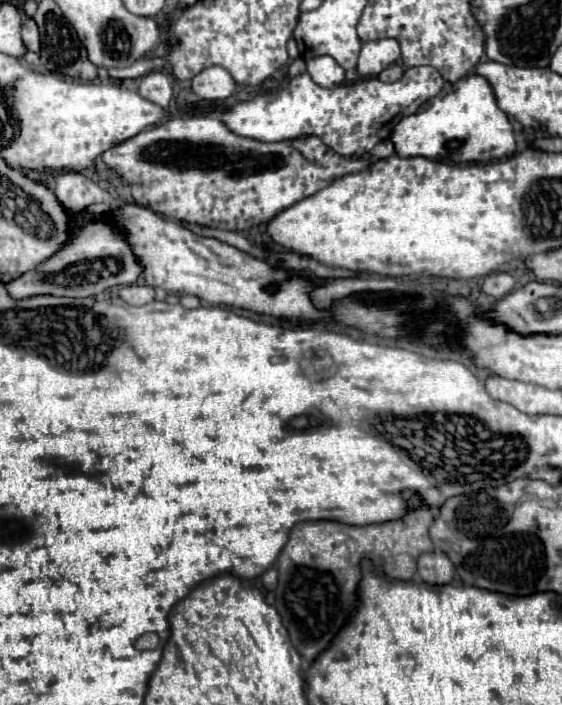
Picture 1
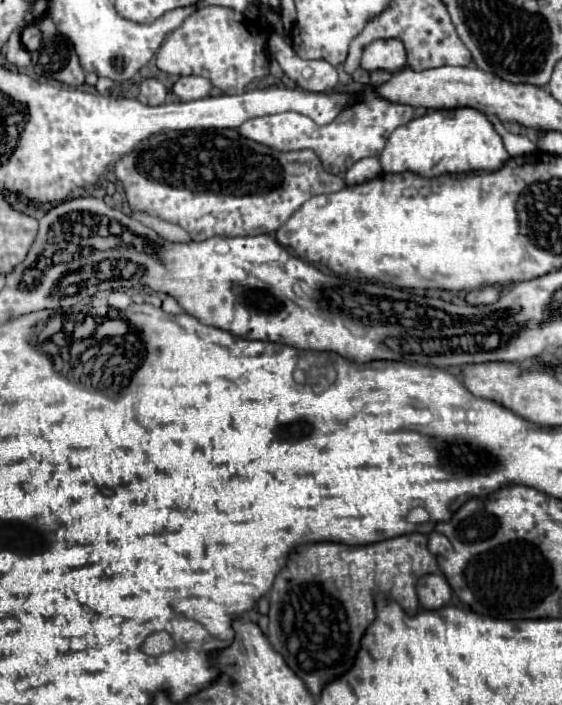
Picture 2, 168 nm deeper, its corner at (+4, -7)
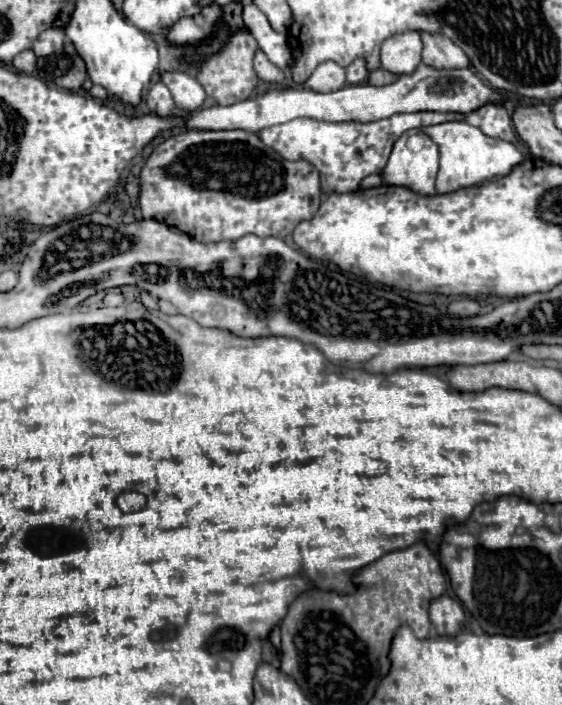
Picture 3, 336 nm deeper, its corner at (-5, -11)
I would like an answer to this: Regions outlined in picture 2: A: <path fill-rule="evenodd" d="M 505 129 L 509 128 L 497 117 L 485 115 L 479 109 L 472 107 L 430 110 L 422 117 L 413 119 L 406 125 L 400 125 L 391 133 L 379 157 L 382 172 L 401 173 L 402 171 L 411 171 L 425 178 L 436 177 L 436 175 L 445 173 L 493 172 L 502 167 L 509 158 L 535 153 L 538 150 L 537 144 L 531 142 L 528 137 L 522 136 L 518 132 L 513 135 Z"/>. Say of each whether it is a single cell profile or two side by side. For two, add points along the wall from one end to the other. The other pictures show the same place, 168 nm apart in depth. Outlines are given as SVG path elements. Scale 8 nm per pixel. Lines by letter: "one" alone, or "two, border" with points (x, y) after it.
A: two, border (488, 116), (487, 118), (501, 137), (510, 157)

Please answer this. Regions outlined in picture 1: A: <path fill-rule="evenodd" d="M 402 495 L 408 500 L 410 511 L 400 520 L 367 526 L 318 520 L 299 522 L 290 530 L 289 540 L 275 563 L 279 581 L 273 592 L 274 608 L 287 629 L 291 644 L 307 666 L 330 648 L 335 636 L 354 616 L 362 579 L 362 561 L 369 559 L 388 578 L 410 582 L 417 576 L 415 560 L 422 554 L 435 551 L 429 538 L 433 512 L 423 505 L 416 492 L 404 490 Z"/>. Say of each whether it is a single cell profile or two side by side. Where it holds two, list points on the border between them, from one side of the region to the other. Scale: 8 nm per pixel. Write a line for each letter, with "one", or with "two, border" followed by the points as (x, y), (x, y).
A: one

